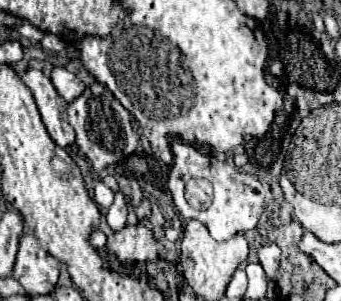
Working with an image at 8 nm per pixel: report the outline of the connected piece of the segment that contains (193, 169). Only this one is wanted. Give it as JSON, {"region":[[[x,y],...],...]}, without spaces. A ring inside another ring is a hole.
{"region":[[[173,139],[171,141],[171,151],[173,151],[173,169],[169,173],[169,191],[173,195],[173,203],[177,207],[177,211],[181,213],[181,217],[185,219],[197,219],[201,221],[211,237],[215,241],[227,241],[229,237],[237,235],[237,233],[245,233],[257,227],[257,221],[263,213],[263,205],[265,205],[265,193],[263,193],[263,185],[259,183],[259,179],[255,175],[249,173],[241,173],[235,169],[235,165],[229,165],[227,161],[221,161],[213,155],[201,155],[193,145],[181,141],[181,139]],[[193,177],[203,177],[213,185],[213,201],[207,209],[193,209],[189,207],[189,203],[185,201],[185,183]]]}

